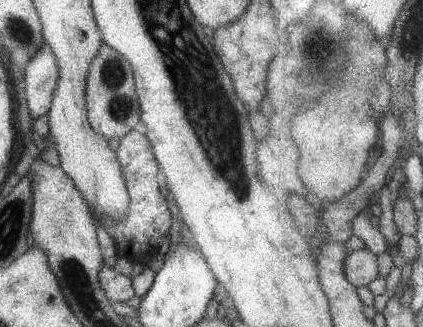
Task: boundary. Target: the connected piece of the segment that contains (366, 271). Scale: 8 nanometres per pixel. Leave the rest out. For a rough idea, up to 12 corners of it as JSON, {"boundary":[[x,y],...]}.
{"boundary":[[366,247],[348,254],[346,276],[356,288],[379,277],[379,260]]}

